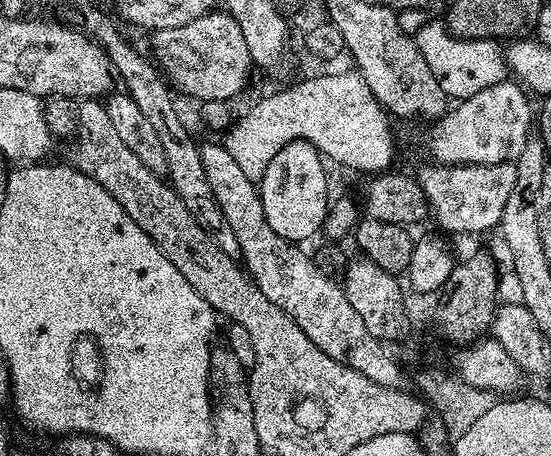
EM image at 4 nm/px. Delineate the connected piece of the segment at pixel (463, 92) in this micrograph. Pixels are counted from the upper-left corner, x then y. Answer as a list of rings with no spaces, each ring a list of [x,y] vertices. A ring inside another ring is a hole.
[[[445,21],[426,22],[413,35],[414,43],[420,48],[420,56],[428,64],[428,72],[436,76],[436,84],[444,88],[447,99],[461,100],[492,88],[492,84],[507,81],[508,69],[503,53],[498,52],[499,43],[488,38],[455,38],[446,28]]]

